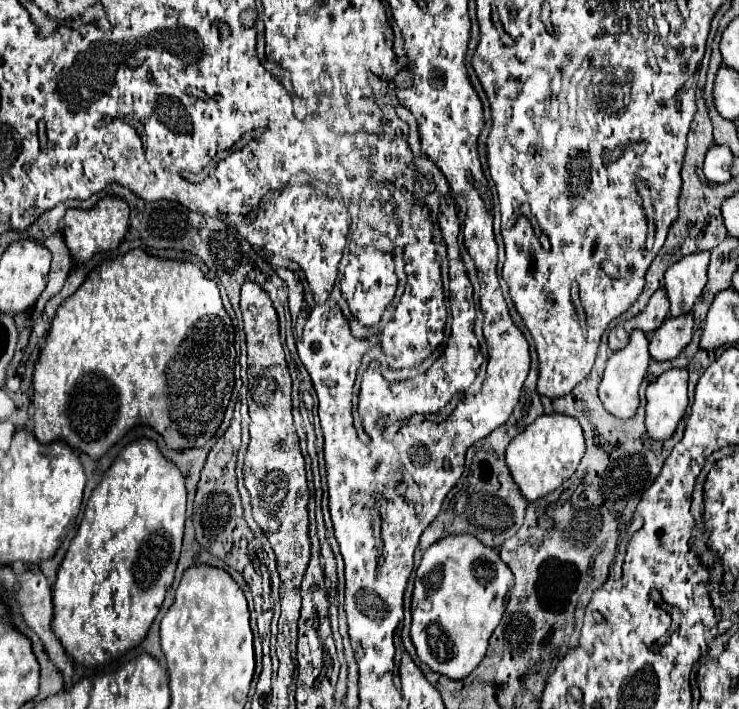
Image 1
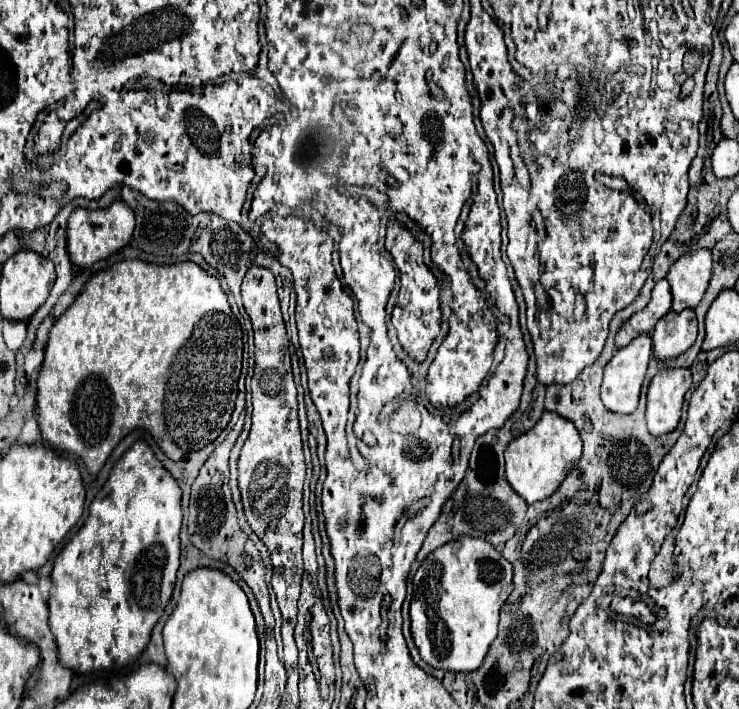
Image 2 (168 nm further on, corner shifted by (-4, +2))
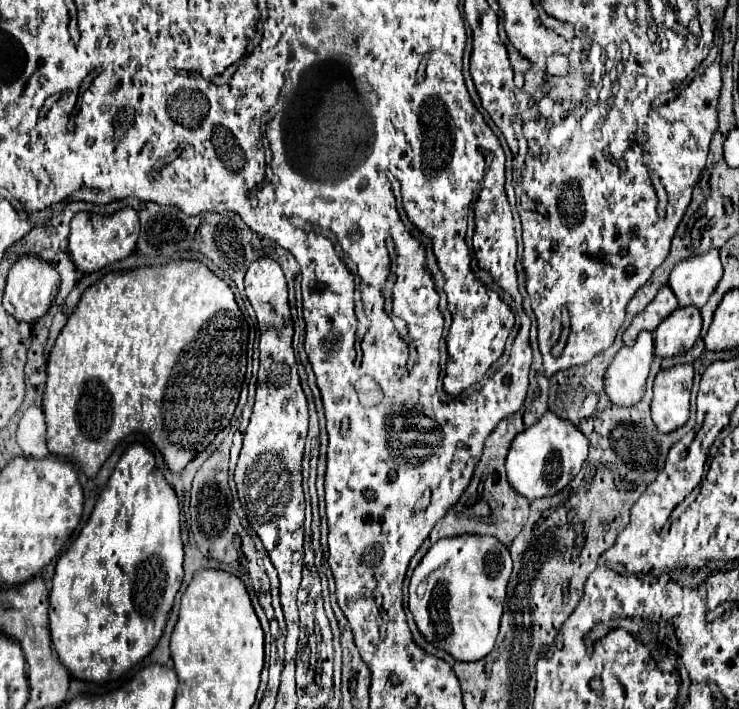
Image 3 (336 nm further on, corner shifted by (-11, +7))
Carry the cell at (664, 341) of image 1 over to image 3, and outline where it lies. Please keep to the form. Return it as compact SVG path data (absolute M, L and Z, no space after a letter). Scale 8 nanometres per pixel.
M676 308L654 330L654 354L670 358L688 352L700 336L702 316L698 308Z

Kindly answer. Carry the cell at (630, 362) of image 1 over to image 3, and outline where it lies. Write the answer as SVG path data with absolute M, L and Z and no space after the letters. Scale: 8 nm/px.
M640 332L634 346L622 346L604 374L604 390L612 404L634 406L644 396L646 378L654 360L650 332Z

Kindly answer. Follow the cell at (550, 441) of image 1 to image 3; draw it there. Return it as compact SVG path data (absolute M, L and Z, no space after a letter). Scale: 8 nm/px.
M546 412L534 426L516 434L506 456L506 472L510 486L526 496L528 502L536 498L554 496L580 472L588 456L588 438L574 428L568 420L558 418L554 412Z

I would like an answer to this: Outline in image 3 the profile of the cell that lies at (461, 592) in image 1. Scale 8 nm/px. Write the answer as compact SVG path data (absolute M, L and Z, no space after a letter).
M494 536L440 538L410 578L410 612L422 636L456 660L474 662L484 658L498 636L510 572L510 552Z

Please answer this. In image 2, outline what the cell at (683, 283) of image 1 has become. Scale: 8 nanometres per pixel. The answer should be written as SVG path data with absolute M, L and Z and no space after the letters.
M699 249L697 253L685 255L671 265L667 281L671 285L673 311L679 313L687 307L697 307L709 285L711 265L711 251L707 249Z

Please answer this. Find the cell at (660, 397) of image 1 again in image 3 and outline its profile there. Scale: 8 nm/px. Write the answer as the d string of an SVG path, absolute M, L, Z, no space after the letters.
M692 364L672 366L656 376L652 420L660 432L672 432L686 424L692 376Z

